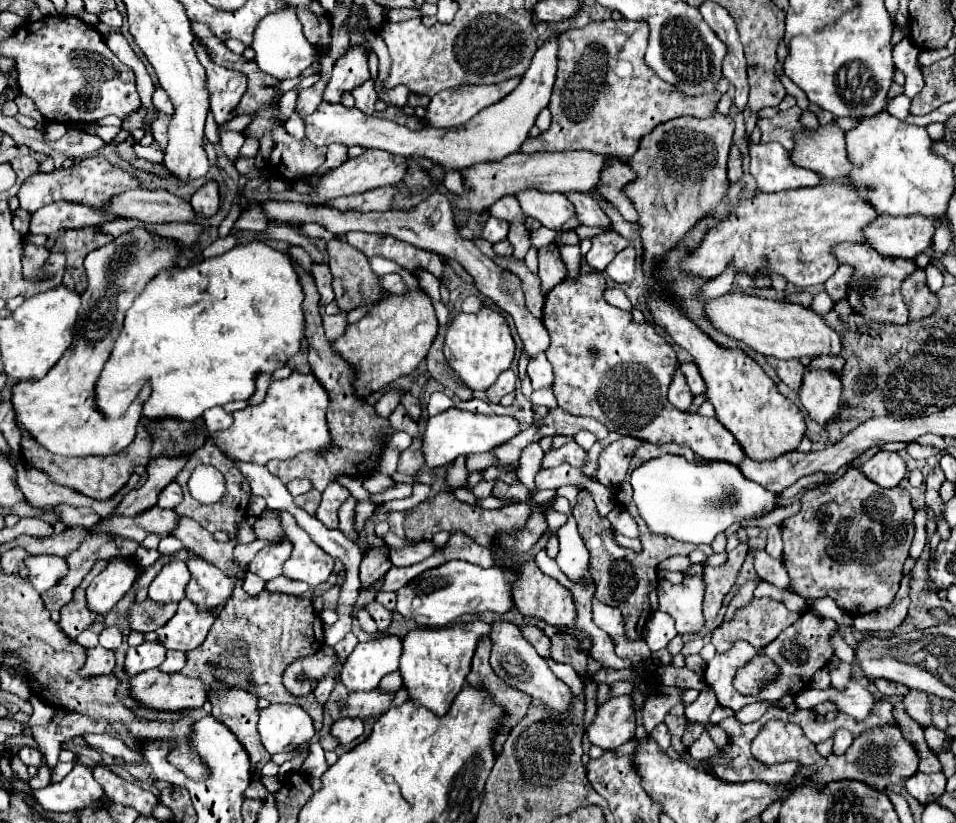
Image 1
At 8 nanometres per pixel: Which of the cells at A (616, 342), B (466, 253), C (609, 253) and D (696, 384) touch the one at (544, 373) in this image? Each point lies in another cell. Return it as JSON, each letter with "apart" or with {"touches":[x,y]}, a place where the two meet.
{"A":{"touches":[552,368]},"B":{"touches":[537,354]},"C":"apart","D":"apart"}

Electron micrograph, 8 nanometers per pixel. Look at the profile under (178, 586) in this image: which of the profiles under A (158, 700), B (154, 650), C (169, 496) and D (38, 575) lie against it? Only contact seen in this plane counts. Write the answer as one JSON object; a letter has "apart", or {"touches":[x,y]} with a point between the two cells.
{"A":"apart","B":"apart","C":"apart","D":"apart"}

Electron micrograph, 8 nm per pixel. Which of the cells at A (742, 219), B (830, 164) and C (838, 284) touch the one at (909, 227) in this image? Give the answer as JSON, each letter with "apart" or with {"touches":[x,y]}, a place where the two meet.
{"A":{"touches":[867,226]},"B":"apart","C":"apart"}

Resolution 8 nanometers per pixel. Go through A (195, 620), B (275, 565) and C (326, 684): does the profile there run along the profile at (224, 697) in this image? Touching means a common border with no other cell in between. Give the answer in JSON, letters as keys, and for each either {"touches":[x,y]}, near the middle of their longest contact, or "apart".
{"A":"apart","B":"apart","C":"apart"}

